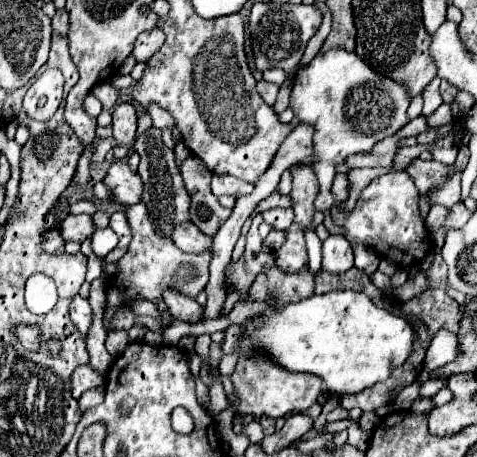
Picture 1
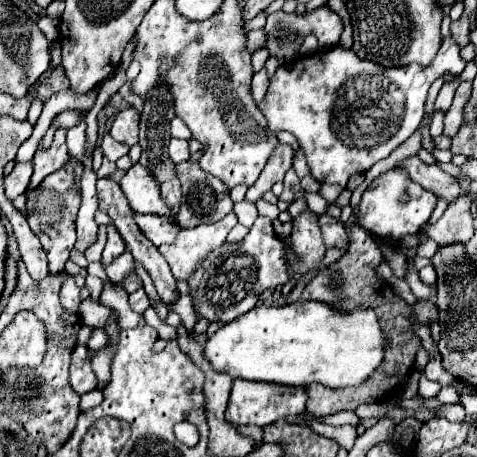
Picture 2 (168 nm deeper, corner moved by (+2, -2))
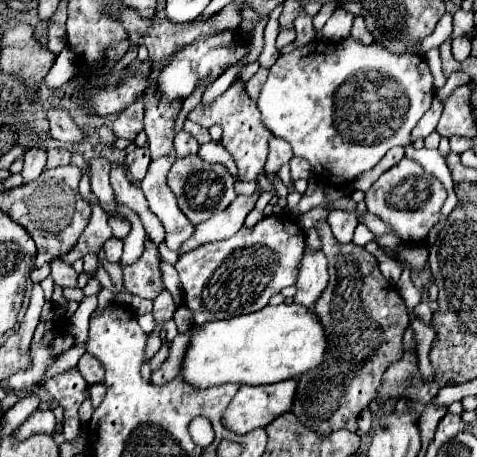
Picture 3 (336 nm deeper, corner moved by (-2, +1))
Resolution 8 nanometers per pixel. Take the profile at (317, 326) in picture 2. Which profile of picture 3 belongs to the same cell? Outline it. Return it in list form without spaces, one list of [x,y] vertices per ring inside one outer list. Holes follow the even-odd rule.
[[[281,303],[277,307],[267,305],[251,315],[239,315],[227,321],[211,321],[191,331],[191,343],[183,359],[183,377],[195,387],[211,387],[221,383],[239,383],[239,385],[267,385],[279,383],[285,379],[297,379],[301,373],[315,369],[321,365],[321,357],[325,357],[327,341],[325,329],[321,329],[321,321],[317,321],[317,313],[313,309],[305,309],[305,305],[297,303]]]

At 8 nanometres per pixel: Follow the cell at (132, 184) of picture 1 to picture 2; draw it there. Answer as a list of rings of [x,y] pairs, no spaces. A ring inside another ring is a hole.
[[[135,164],[123,176],[121,190],[133,212],[157,214],[157,216],[165,216],[171,222],[175,222],[175,214],[169,210],[169,206],[161,198],[159,182],[153,180],[153,176],[141,164]]]

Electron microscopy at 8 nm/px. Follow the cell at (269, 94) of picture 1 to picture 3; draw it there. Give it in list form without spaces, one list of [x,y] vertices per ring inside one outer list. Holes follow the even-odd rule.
[[[259,67],[259,71],[247,81],[247,93],[249,93],[251,99],[257,99],[257,97],[259,97],[259,91],[261,91],[261,87],[263,87],[267,75],[269,75],[269,69]]]

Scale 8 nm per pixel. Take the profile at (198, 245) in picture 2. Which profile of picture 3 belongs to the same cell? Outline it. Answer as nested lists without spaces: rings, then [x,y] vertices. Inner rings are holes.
[[[255,191],[251,197],[239,195],[233,201],[233,205],[225,209],[225,213],[217,213],[217,217],[211,217],[209,221],[197,225],[193,231],[193,237],[189,237],[189,241],[185,241],[185,245],[179,249],[179,255],[187,253],[189,249],[195,249],[197,245],[229,239],[233,233],[237,233],[243,227],[243,219],[247,217],[247,213],[253,209],[257,195],[259,191]]]

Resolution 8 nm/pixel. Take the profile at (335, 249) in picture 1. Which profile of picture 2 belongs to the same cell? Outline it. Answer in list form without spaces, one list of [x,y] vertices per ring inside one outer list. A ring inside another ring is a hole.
[[[341,222],[323,224],[321,234],[323,234],[323,240],[325,240],[327,248],[331,248],[331,246],[347,248],[347,232],[345,232],[345,226]]]

